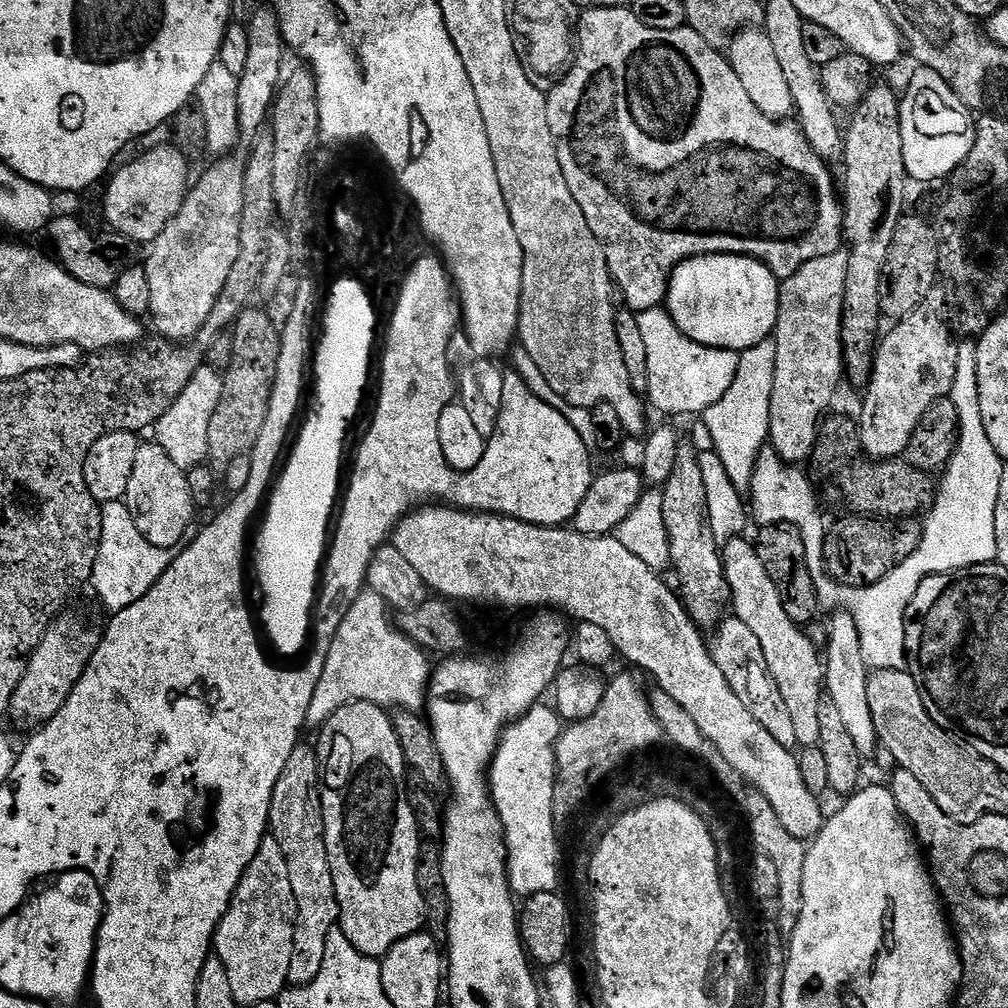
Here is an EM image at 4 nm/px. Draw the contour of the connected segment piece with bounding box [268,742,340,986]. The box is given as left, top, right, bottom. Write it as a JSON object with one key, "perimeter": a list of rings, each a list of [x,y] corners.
{"perimeter":[[[311,743],[296,745],[294,754],[286,761],[286,770],[274,786],[268,815],[270,835],[282,846],[286,867],[290,874],[290,890],[294,890],[296,925],[294,950],[290,950],[289,985],[312,982],[325,957],[326,936],[340,919],[340,903],[330,874],[330,858],[324,841],[324,819],[320,809],[320,759]]]}

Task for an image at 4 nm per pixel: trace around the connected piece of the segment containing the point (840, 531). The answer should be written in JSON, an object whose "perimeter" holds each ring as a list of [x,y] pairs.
{"perimeter":[[[848,514],[845,520],[831,525],[825,534],[828,560],[832,560],[832,577],[847,587],[869,587],[905,562],[918,548],[922,538],[923,527],[916,518],[877,520],[859,514]]]}

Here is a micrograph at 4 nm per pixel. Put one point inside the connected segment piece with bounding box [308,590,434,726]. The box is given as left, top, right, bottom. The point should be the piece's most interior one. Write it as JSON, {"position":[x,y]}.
{"position":[371,660]}

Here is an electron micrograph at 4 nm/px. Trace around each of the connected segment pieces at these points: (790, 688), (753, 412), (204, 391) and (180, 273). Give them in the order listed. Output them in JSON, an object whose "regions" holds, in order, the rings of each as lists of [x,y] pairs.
{"regions":[[[[733,538],[725,541],[724,548],[731,611],[733,608],[735,619],[746,622],[758,642],[762,642],[763,665],[786,702],[786,710],[794,721],[797,745],[815,748],[819,742],[818,704],[825,687],[821,653],[816,653],[811,642],[800,633],[801,625],[786,614],[782,598],[778,598],[778,590],[770,582],[770,574],[766,574],[766,566],[762,566],[755,547],[744,538]]],[[[769,338],[758,342],[758,346],[750,346],[740,353],[738,362],[738,374],[734,374],[734,382],[730,382],[730,390],[714,402],[702,413],[704,428],[708,431],[708,436],[712,439],[711,451],[716,452],[722,462],[722,467],[726,470],[726,475],[730,478],[739,490],[748,490],[751,486],[751,479],[754,478],[755,464],[758,462],[761,449],[766,446],[768,431],[770,430],[770,394],[774,390],[774,366],[778,358],[775,339]]],[[[201,366],[194,378],[190,378],[186,390],[176,399],[174,406],[170,406],[167,414],[155,424],[155,443],[159,444],[162,450],[166,450],[166,454],[170,454],[170,462],[174,462],[174,466],[189,470],[208,460],[210,418],[214,418],[214,410],[218,410],[223,389],[223,375],[213,368]]],[[[228,154],[217,164],[212,164],[200,176],[200,181],[193,183],[188,196],[182,202],[182,210],[158,234],[158,238],[147,245],[148,261],[143,261],[146,278],[150,278],[150,320],[156,323],[161,337],[173,342],[191,341],[200,332],[200,328],[210,318],[222,286],[234,267],[234,258],[238,258],[238,226],[242,222],[242,182],[244,181],[244,160],[236,154]]]]}

